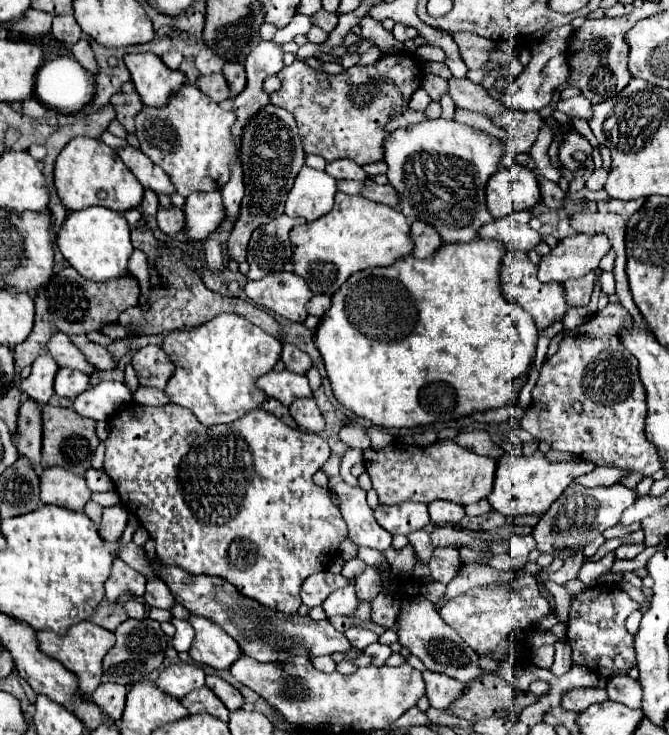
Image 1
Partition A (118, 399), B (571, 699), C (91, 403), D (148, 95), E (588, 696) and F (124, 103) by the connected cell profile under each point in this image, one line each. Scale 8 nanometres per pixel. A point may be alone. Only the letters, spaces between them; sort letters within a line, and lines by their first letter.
A C
B E
D
F

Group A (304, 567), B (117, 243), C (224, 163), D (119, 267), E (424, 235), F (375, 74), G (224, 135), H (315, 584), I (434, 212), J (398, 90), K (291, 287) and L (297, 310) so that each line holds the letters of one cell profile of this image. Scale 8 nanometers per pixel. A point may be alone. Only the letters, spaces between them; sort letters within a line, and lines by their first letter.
A
B D
C G
E
F J
H
I
K L

